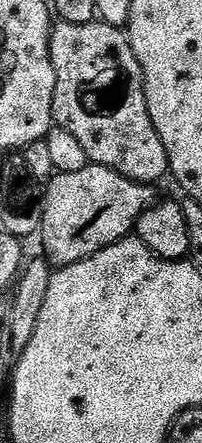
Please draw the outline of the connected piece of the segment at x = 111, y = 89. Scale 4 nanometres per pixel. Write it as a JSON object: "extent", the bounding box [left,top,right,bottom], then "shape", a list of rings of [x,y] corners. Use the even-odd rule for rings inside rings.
{"extent":[51,21,168,184],"shape":[[[56,21],[51,28],[51,63],[55,69],[55,91],[51,105],[51,117],[60,130],[77,136],[81,148],[85,148],[88,163],[115,170],[134,182],[159,184],[168,173],[165,144],[153,128],[149,108],[143,91],[143,73],[133,56],[126,33],[120,27],[101,21],[89,24],[65,24]]]}

